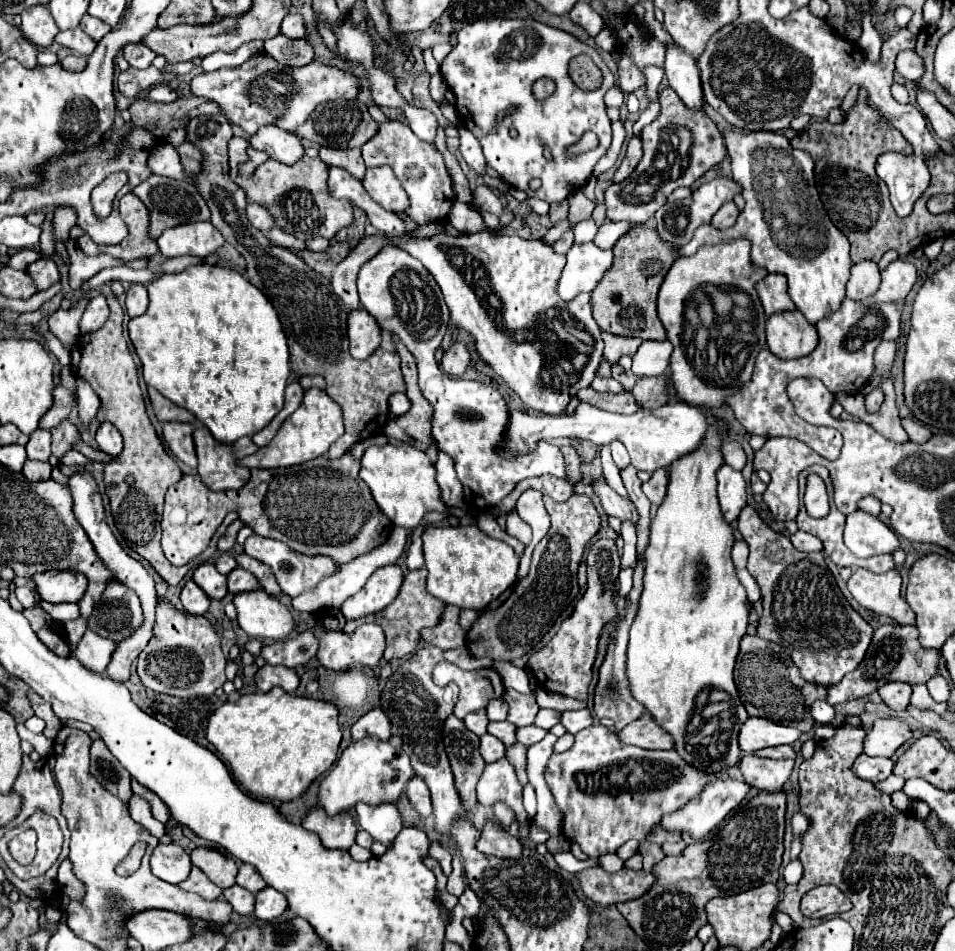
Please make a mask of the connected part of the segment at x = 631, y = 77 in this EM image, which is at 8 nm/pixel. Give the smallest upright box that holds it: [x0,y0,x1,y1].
[618,58,644,94]

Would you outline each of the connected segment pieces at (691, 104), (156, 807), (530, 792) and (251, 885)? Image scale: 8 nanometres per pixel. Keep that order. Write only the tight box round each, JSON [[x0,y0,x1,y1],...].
[[664,46,704,112],[132,780,170,822],[524,782,536,820],[236,864,266,894]]

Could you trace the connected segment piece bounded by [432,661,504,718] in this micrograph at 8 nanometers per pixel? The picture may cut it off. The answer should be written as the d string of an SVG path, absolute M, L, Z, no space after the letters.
M442 661L433 670L433 681L440 676L450 676L450 683L458 684L460 688L460 698L454 708L454 714L458 718L464 718L466 714L484 708L490 700L500 698L504 694L504 684L494 670L488 670L482 674L480 670L464 672L456 665Z

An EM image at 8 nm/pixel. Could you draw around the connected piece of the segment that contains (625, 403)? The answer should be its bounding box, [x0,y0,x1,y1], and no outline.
[577,386,640,415]

